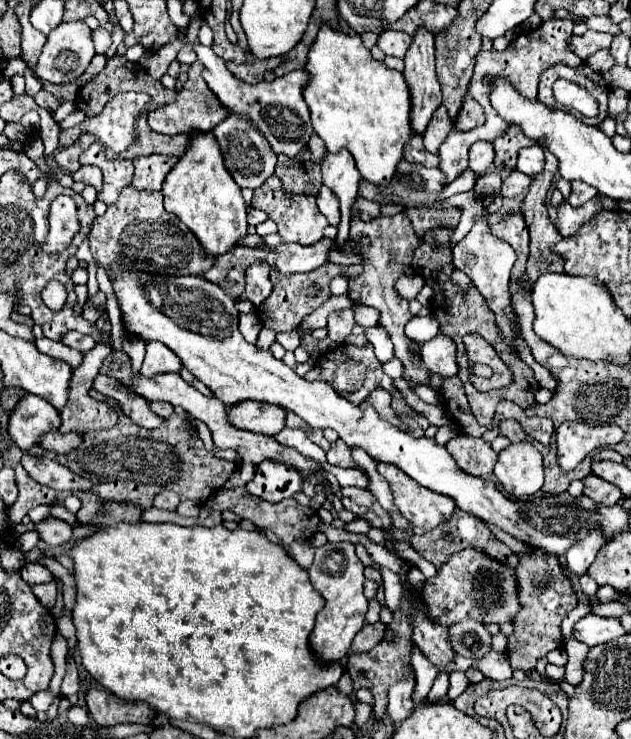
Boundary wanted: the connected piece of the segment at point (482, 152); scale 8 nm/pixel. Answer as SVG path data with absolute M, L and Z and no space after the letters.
M478 141L470 147L470 169L478 175L486 173L492 169L494 165L494 149L492 149L492 143L488 141Z

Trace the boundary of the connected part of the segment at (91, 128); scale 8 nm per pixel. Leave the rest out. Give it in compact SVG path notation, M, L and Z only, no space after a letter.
M128 91L128 93L120 93L116 95L112 101L106 103L106 107L102 109L100 115L94 115L94 117L86 117L80 125L76 127L70 127L70 129L61 129L59 127L59 149L60 147L67 147L66 144L74 144L80 137L81 133L90 133L97 137L98 141L110 147L116 155L124 153L128 147L136 139L136 121L140 117L140 113L148 107L148 103L152 101L150 95L146 93L134 93L134 91Z

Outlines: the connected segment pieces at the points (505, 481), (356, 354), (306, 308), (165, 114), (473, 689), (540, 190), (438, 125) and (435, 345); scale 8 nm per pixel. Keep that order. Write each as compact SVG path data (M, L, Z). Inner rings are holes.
M530 441L512 443L500 451L494 475L514 499L530 497L544 483L542 455Z
M340 345L334 351L326 351L316 359L316 365L304 377L308 381L322 379L322 381L330 383L342 397L346 397L354 405L360 405L374 387L386 387L388 391L396 391L394 381L382 373L382 363L376 359L372 347L360 349L360 347L352 347L352 345Z
M326 263L326 265L322 265L322 267L318 267L318 269L310 271L310 273L294 273L294 275L270 273L270 281L272 281L274 289L272 289L270 297L256 309L256 315L260 317L260 321L262 321L264 327L274 329L276 333L280 333L280 331L292 331L292 329L296 329L300 325L302 317L306 317L308 313L316 311L324 301L328 301L332 297L332 293L330 293L330 281L334 277L346 275L348 279L352 279L352 277L358 277L358 273L360 273L360 265L336 265L336 263ZM312 285L322 287L320 295L314 297L314 299L306 295Z
M198 61L192 63L188 71L188 81L182 85L182 91L178 91L178 97L174 103L160 107L156 111L148 113L148 125L156 133L164 135L180 135L180 133L202 133L202 131L212 131L218 123L222 123L228 117L220 105L216 105L216 97L212 97L212 91L208 89L206 81L202 79L202 73L198 71Z
M484 679L484 681L480 681L480 683L476 683L476 685L472 683L472 685L468 685L468 689L454 701L454 707L460 709L460 711L464 711L464 713L468 713L468 715L474 717L474 719L478 719L478 715L472 711L476 699L478 699L480 695L484 695L486 691L498 689L498 687L500 687L500 683L498 683L498 681L492 681L492 679Z
M548 153L546 155L546 167L544 167L542 173L532 177L530 191L528 191L528 195L524 199L524 205L522 205L522 215L524 215L524 219L528 223L528 229L530 229L530 257L528 257L528 269L526 269L526 273L528 273L528 289L532 289L532 285L536 283L536 277L540 277L544 273L562 273L564 271L564 259L558 253L554 253L554 251L551 253L550 250L552 245L556 245L563 237L550 221L546 207L542 205L556 173L558 173L556 157L552 157L552 153Z
M440 105L424 131L424 147L430 153L438 153L442 141L446 141L450 131L452 131L452 121L448 119L448 111Z
M436 335L434 339L422 343L422 359L428 371L442 377L452 377L458 373L456 363L456 343L446 335Z

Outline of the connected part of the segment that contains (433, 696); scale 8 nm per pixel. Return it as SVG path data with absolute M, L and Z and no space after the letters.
M442 671L442 673L438 673L438 677L436 677L436 681L434 681L434 685L432 685L432 689L430 689L426 701L436 703L438 699L446 697L446 691L448 691L448 673Z

